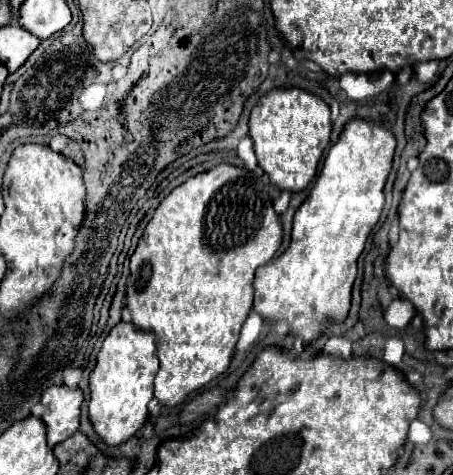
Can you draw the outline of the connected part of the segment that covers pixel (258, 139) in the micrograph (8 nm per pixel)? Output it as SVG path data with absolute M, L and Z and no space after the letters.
M274 89L252 109L250 137L258 165L270 177L270 183L282 191L298 193L308 187L318 171L320 157L330 143L330 107L302 89Z

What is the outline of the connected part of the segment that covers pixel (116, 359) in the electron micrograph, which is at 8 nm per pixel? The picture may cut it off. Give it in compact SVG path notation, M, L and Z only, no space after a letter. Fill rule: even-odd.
M120 321L98 353L98 363L90 373L90 423L94 433L106 445L122 445L146 421L148 403L154 397L154 377L158 373L158 357L152 333L134 329L134 325Z

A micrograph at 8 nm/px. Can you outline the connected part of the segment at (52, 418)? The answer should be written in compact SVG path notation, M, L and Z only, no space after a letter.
M56 385L56 387L50 387L44 391L40 403L46 407L42 421L46 425L48 447L62 443L72 433L76 433L76 429L80 425L82 401L84 401L82 391L70 389L66 385Z

